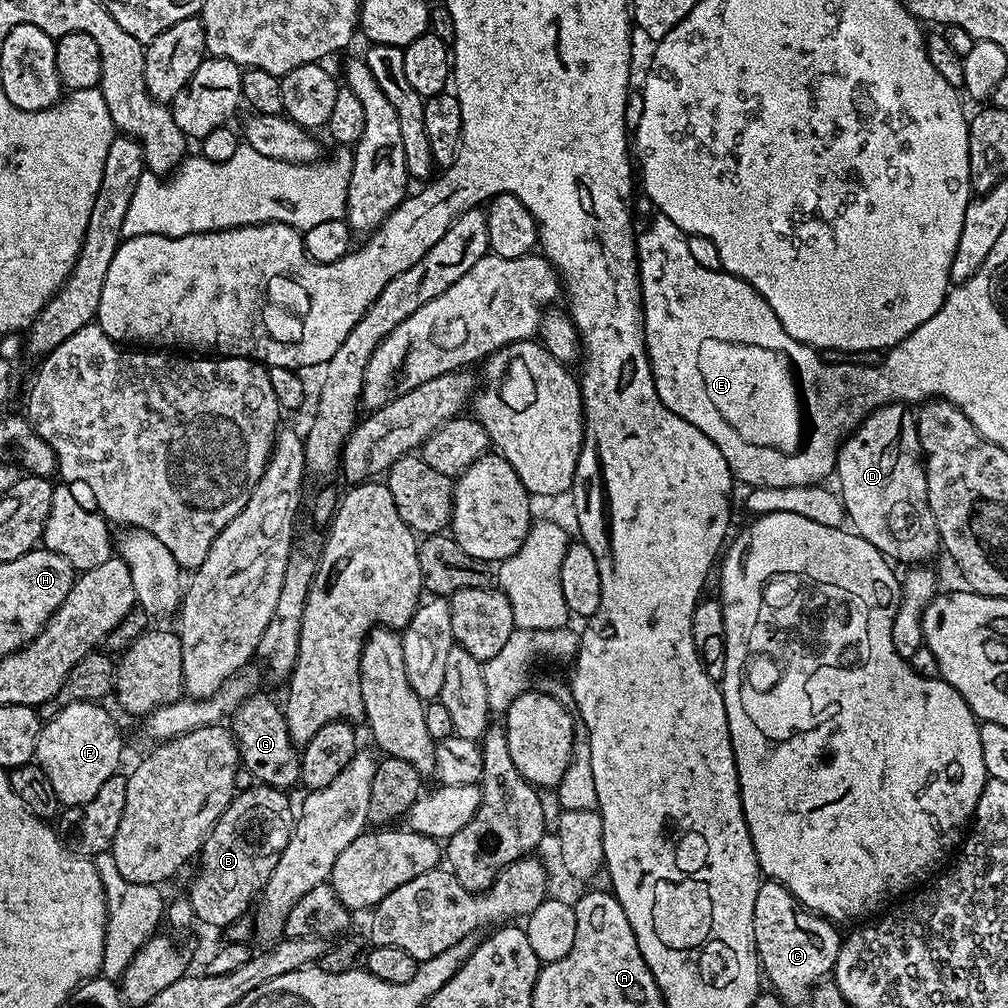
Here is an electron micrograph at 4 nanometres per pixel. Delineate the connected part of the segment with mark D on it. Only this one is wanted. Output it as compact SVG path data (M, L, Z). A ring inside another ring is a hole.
M900 402L884 404L860 423L860 427L840 445L834 480L840 483L838 495L847 523L854 531L889 561L903 566L920 566L936 551L939 553L942 545L934 514L928 505L925 457L920 451L916 417L911 411L904 412L904 408Z

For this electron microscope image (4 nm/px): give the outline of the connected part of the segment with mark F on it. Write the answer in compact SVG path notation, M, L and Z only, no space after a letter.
M83 700L66 706L54 718L43 721L38 734L35 763L50 778L54 794L61 805L84 805L101 789L102 782L121 771L120 755L124 744L110 713L100 702Z

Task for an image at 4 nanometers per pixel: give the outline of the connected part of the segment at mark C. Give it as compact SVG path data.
M765 879L754 902L754 942L760 955L763 975L772 983L771 991L784 1001L785 1005L800 1004L809 999L813 985L823 981L824 976L836 967L838 950L842 939L833 921L809 912L800 904L786 886L776 880Z

